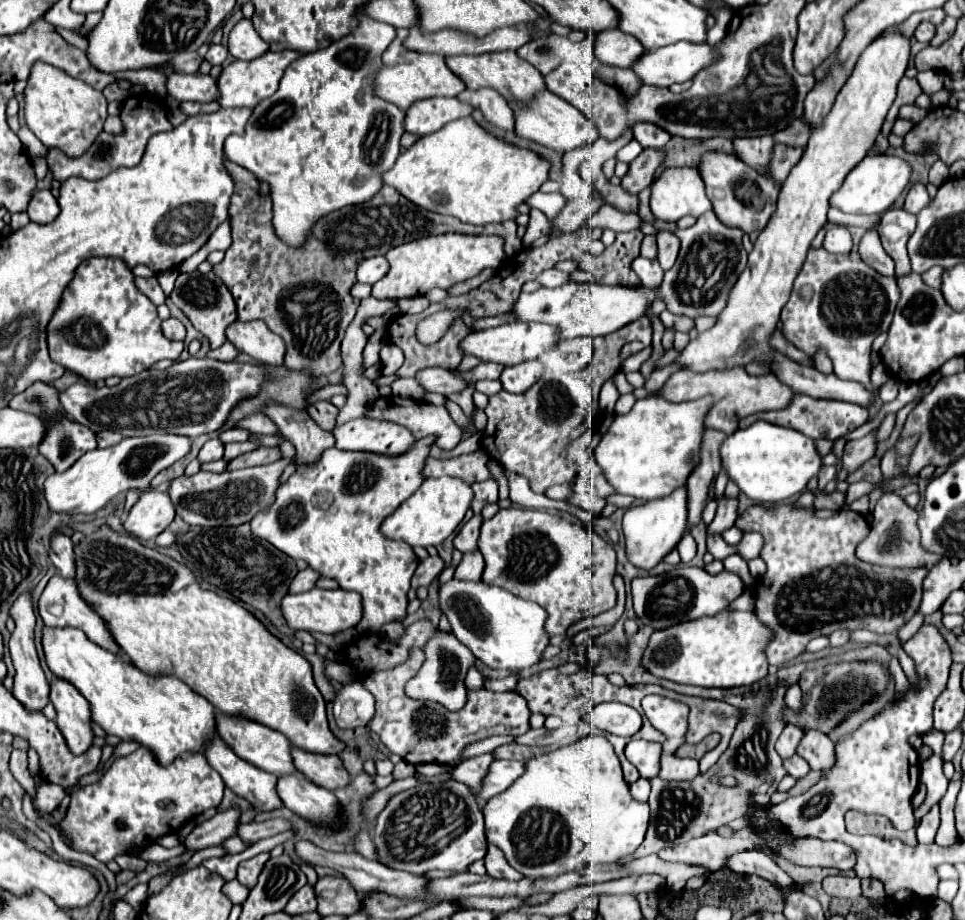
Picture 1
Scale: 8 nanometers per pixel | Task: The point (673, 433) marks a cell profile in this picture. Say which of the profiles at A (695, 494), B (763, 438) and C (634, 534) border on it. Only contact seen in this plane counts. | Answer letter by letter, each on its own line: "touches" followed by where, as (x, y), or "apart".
A: touches (698, 458)
B: apart
C: touches (665, 496)

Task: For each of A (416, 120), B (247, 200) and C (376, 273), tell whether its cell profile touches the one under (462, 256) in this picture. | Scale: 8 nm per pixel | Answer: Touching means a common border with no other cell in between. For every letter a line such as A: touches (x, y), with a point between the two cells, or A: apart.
A: apart
B: touches (453, 232)
C: touches (387, 271)

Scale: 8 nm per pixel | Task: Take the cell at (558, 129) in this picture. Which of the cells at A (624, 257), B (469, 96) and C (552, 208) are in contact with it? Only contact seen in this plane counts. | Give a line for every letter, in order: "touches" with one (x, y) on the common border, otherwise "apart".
A: apart
B: touches (514, 114)
C: apart

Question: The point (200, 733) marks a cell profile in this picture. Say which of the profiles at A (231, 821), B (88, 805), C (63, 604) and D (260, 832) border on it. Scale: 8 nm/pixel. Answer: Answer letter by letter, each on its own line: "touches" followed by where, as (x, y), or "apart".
A: apart
B: touches (172, 760)
C: touches (87, 638)
D: apart

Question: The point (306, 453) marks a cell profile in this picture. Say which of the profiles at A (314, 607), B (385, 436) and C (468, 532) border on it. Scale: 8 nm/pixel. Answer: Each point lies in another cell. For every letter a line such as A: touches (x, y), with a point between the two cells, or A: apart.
A: apart
B: touches (334, 438)
C: apart

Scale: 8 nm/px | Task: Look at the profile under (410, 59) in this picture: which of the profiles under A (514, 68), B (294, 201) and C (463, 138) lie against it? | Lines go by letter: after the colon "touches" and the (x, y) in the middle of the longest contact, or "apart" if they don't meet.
A: touches (453, 72)
B: touches (377, 73)
C: apart

